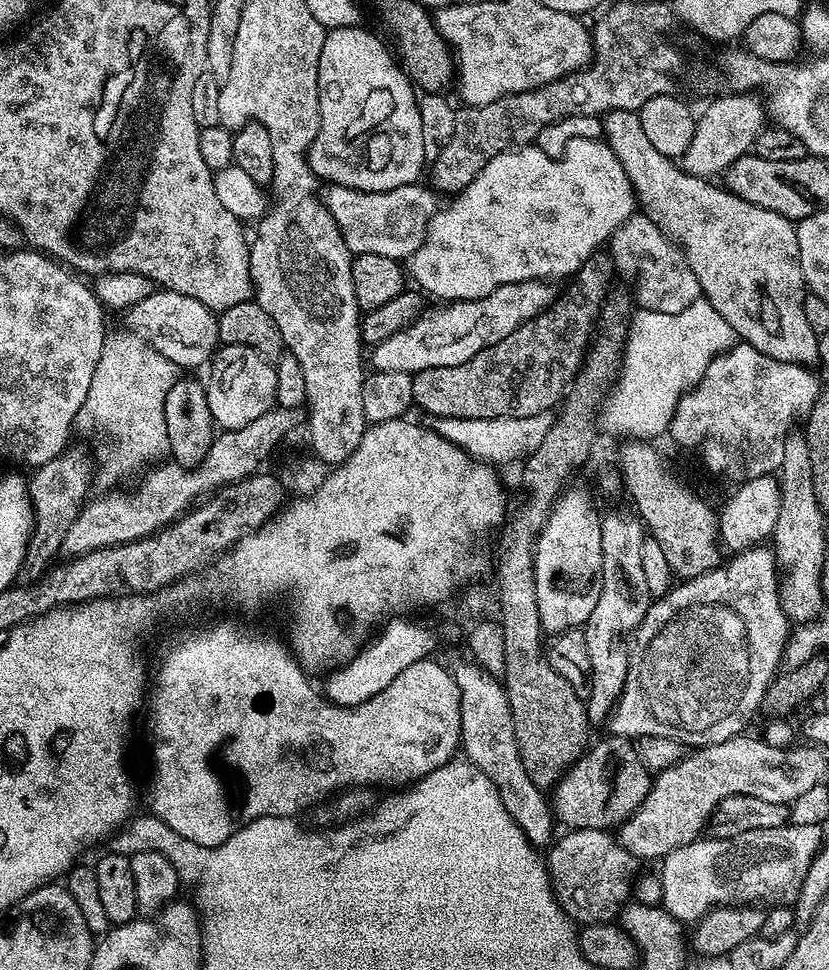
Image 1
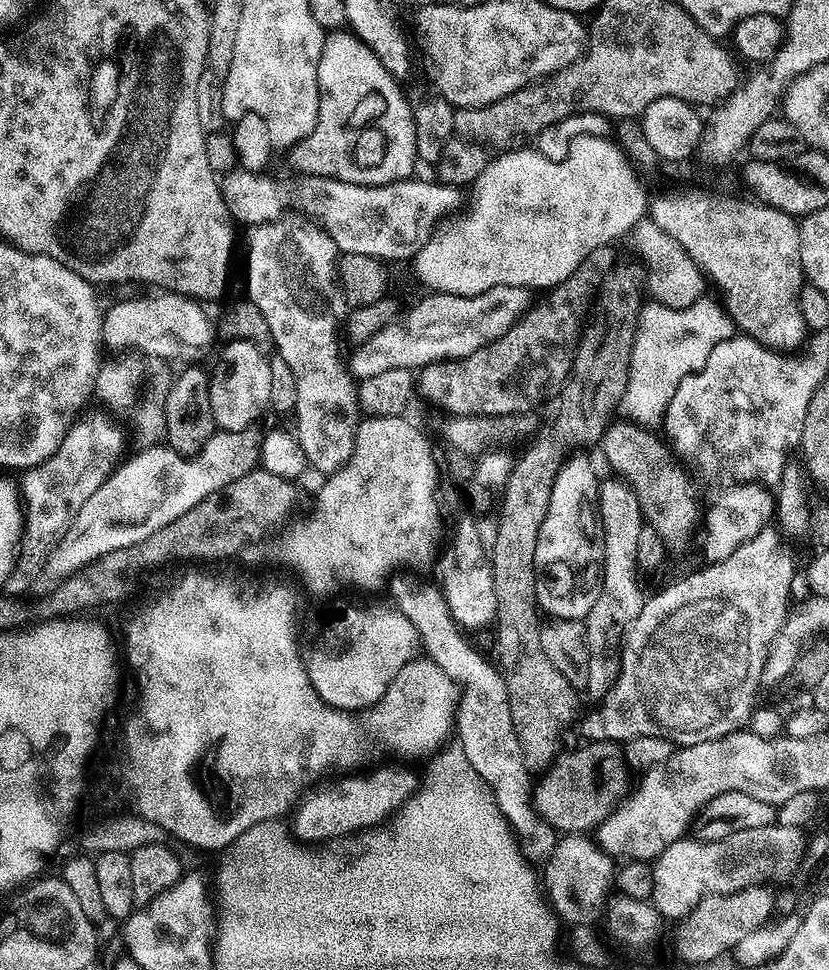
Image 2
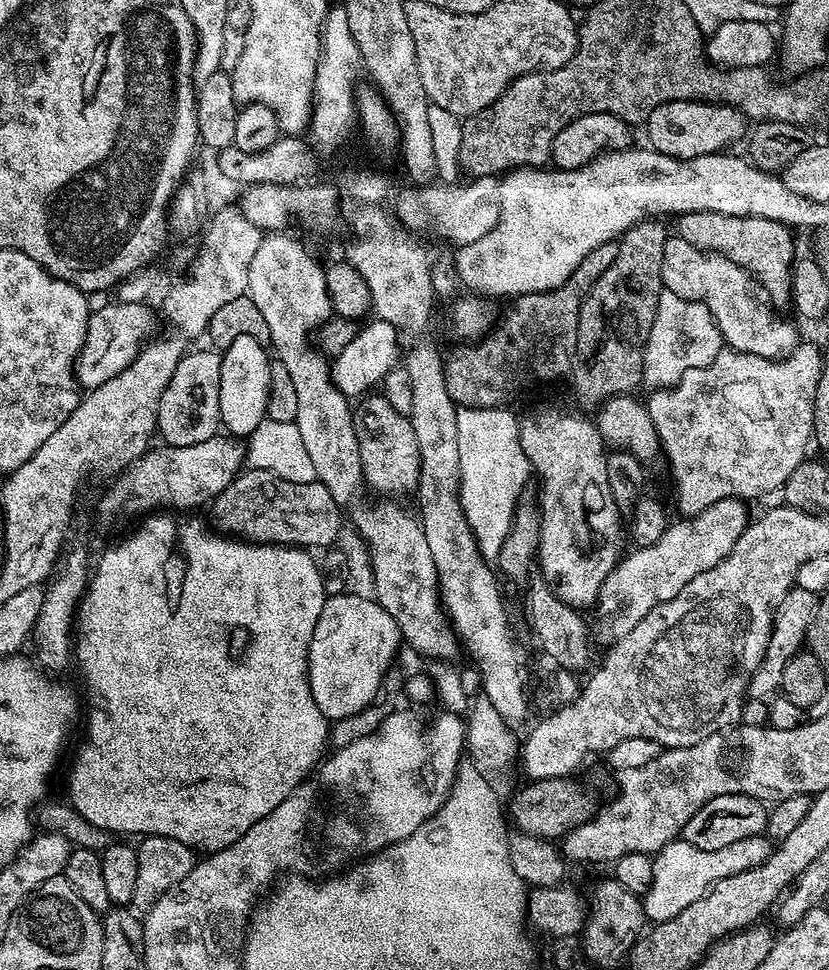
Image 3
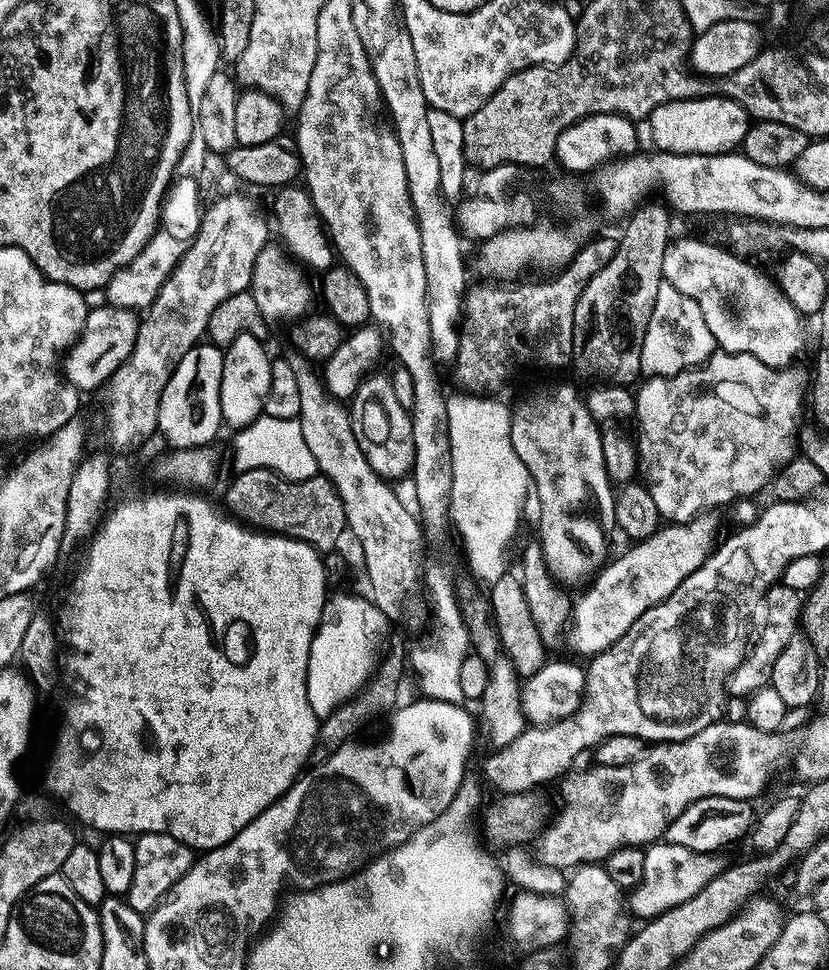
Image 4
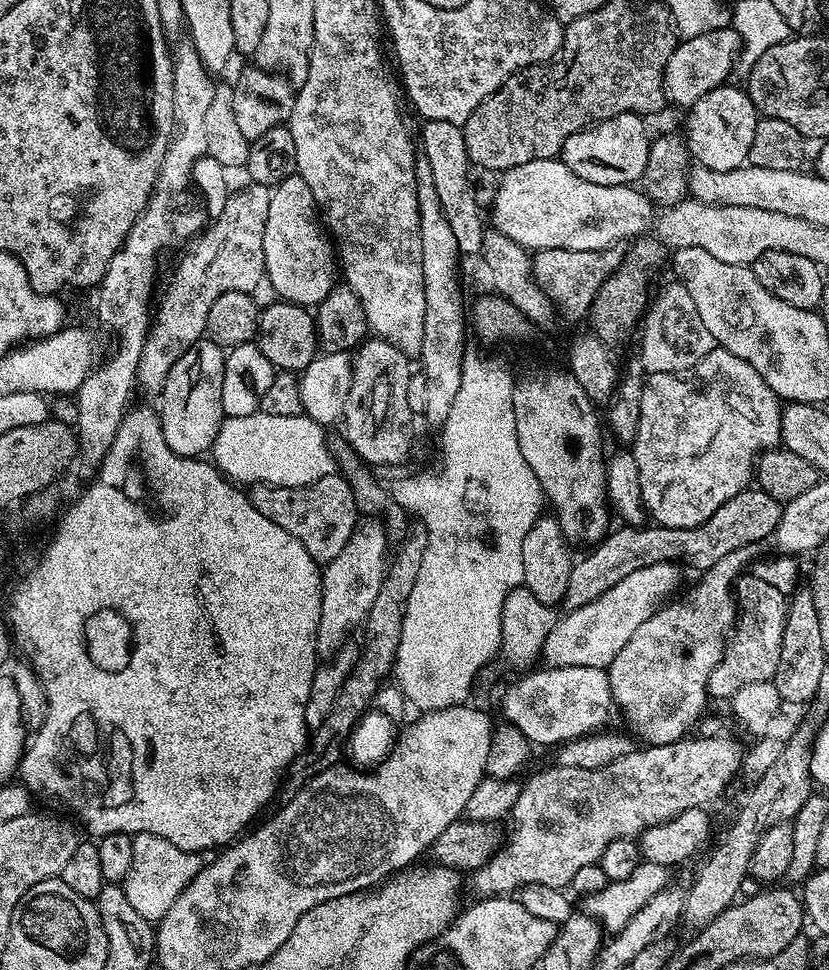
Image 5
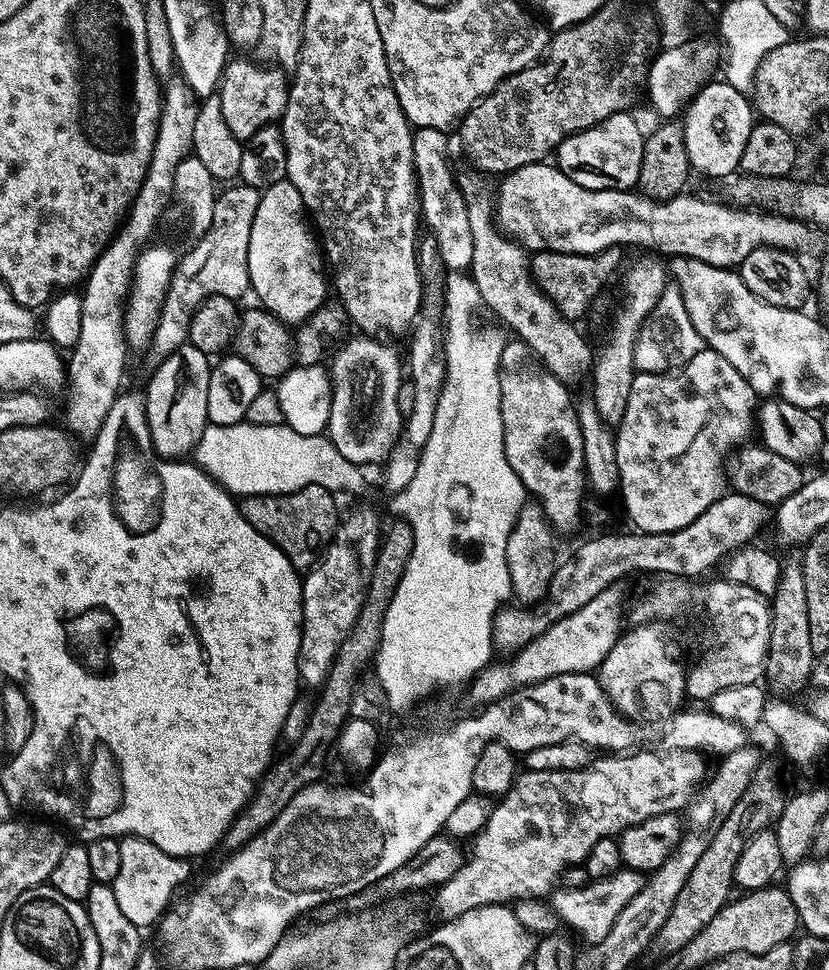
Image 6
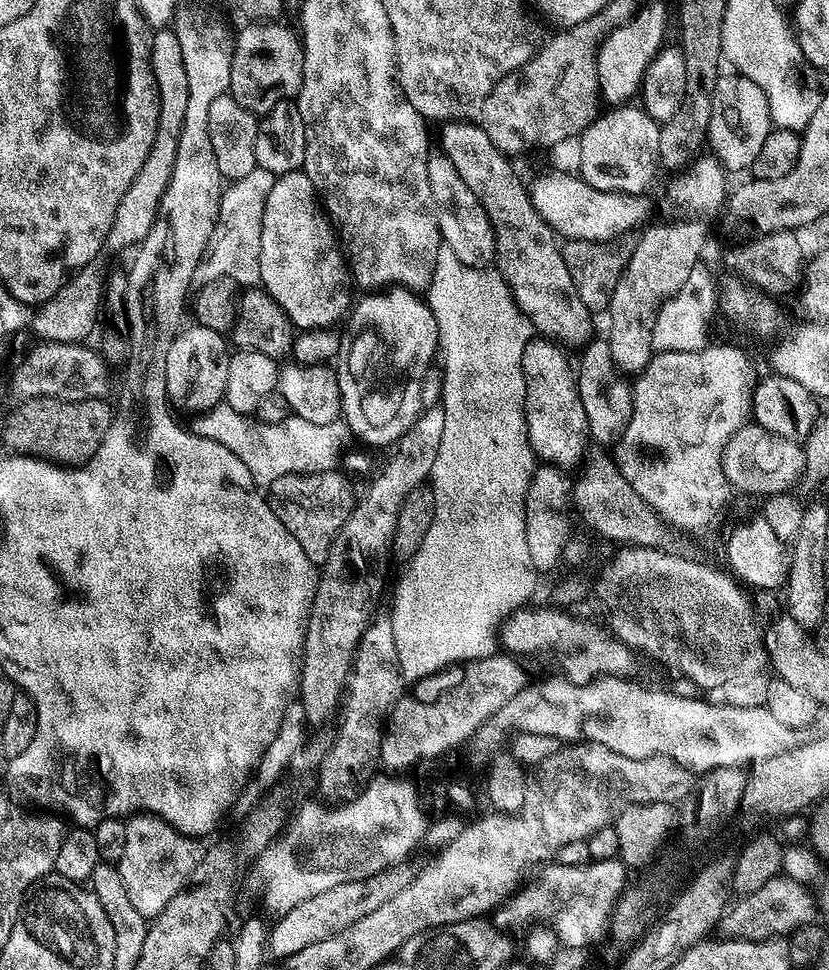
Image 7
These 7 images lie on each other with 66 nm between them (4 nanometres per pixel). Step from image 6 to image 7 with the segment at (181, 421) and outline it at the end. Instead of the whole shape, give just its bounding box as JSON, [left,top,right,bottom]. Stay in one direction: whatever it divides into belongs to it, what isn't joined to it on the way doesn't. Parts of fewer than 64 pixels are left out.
[166,323,230,414]

